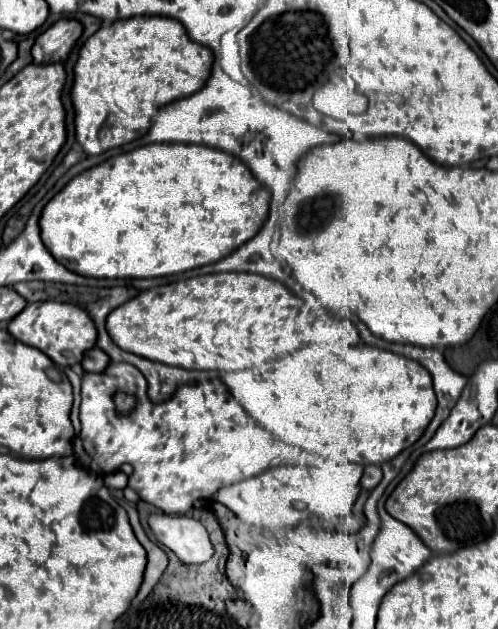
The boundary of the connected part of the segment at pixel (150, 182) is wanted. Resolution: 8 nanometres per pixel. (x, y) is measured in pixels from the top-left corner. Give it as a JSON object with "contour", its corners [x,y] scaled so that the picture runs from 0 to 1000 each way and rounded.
{"contour":[[[295,229],[151,280],[90,324],[78,362],[102,407],[151,436],[315,442],[452,410],[516,372],[536,331],[536,299],[472,248],[392,229]]]}

